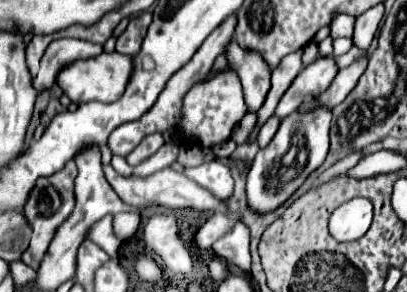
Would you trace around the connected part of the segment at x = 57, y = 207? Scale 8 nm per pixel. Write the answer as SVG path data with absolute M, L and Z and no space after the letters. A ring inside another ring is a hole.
M69 160L63 170L55 172L53 176L43 176L37 180L37 184L33 186L33 190L29 192L29 198L27 198L27 204L23 208L25 212L25 218L29 220L29 226L33 228L33 236L31 236L31 242L29 242L29 248L23 252L21 260L31 266L33 270L39 268L41 260L43 260L43 254L47 252L53 236L55 236L55 230L69 218L69 214L75 210L75 178L77 178L77 166L73 160Z

